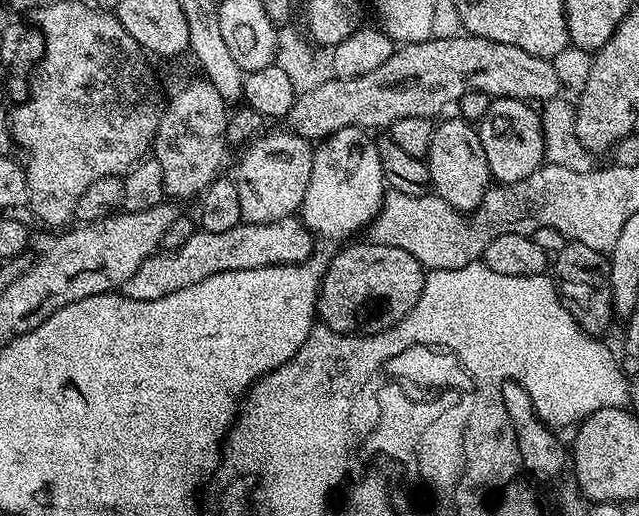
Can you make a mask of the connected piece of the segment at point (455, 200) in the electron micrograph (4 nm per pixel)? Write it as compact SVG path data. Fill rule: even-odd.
M453 119L435 127L428 157L430 183L436 195L444 198L448 206L467 213L482 205L484 194L491 187L492 177L488 170L488 158L484 158L484 146L478 137L477 127L469 120Z

